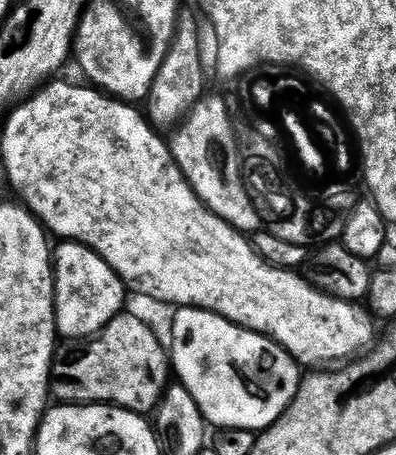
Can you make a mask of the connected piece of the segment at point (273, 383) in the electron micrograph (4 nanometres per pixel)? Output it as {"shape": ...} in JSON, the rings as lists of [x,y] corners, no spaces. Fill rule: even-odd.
{"shape":[[[183,307],[177,312],[178,315],[174,319],[174,328],[171,329],[170,335],[174,338],[174,351],[172,347],[172,371],[176,376],[177,382],[188,389],[188,393],[192,393],[192,397],[196,401],[196,405],[200,409],[200,413],[205,417],[207,424],[211,428],[229,429],[232,431],[253,431],[261,433],[277,423],[279,417],[290,407],[290,402],[296,397],[298,388],[302,386],[304,378],[303,368],[294,360],[293,355],[289,355],[281,345],[275,343],[273,339],[266,335],[261,335],[255,331],[250,331],[247,327],[236,325],[232,321],[228,321],[224,317],[220,317],[211,311],[202,311],[198,307]]]}

